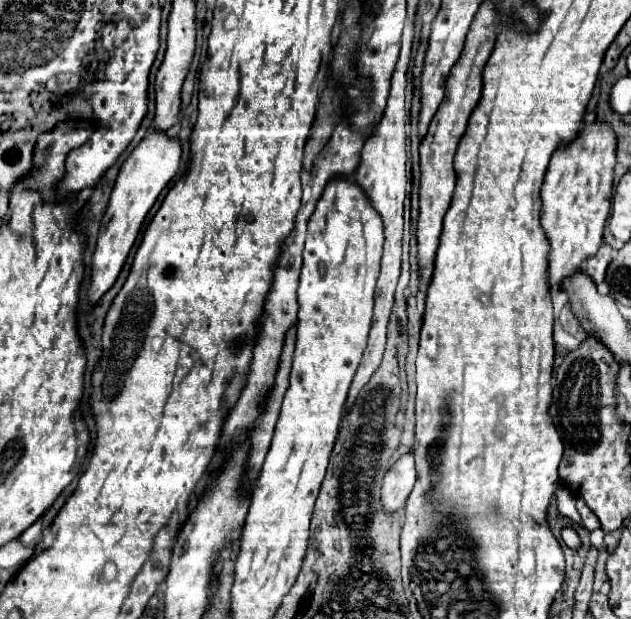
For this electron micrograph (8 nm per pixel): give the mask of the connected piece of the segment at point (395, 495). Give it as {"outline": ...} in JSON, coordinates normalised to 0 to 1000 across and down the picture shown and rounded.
{"outline":[[[648,729],[626,745],[626,751],[613,761],[607,774],[604,809],[610,826],[639,822],[655,784],[658,784],[658,735],[655,729]]]}

